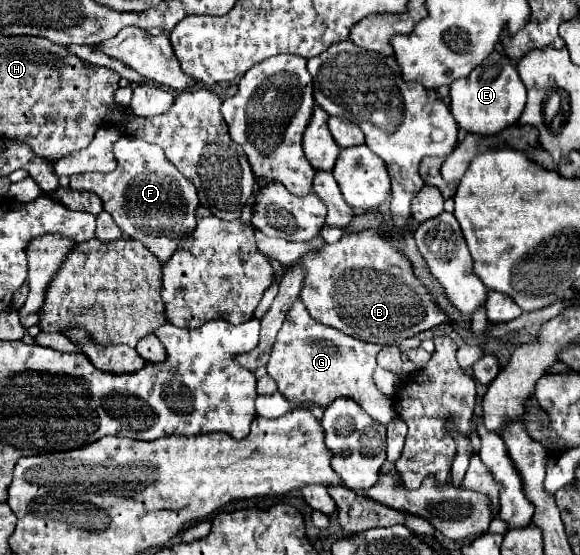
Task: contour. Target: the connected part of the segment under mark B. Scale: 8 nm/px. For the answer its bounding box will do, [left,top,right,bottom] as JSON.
[296,229,436,345]

